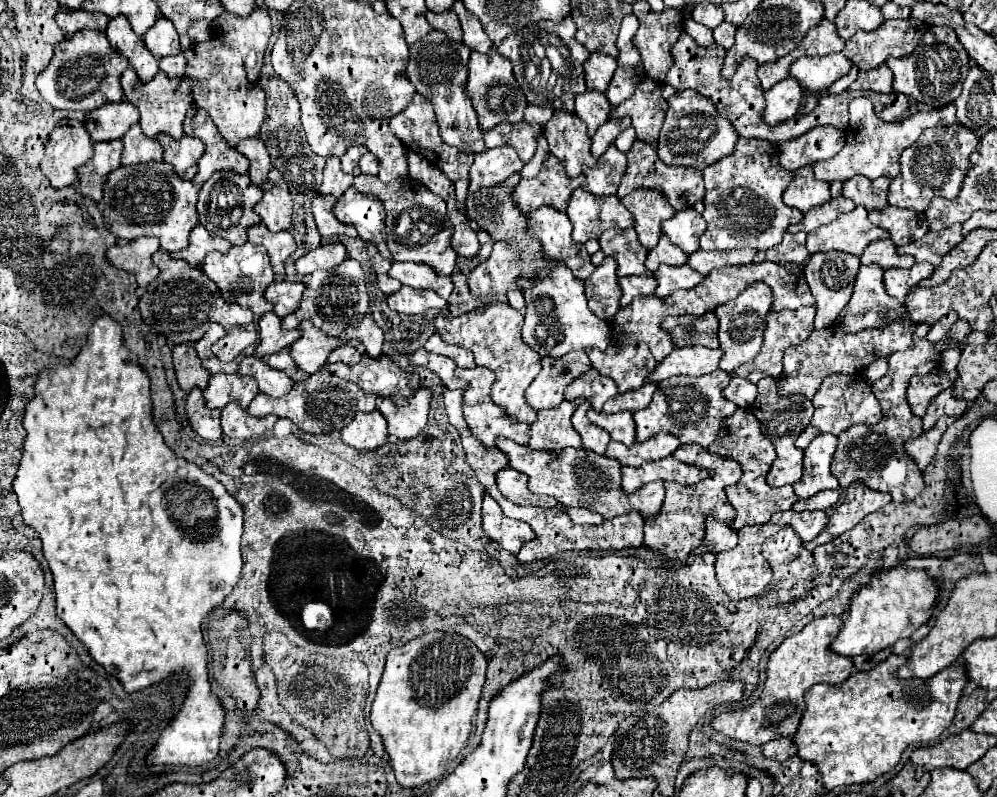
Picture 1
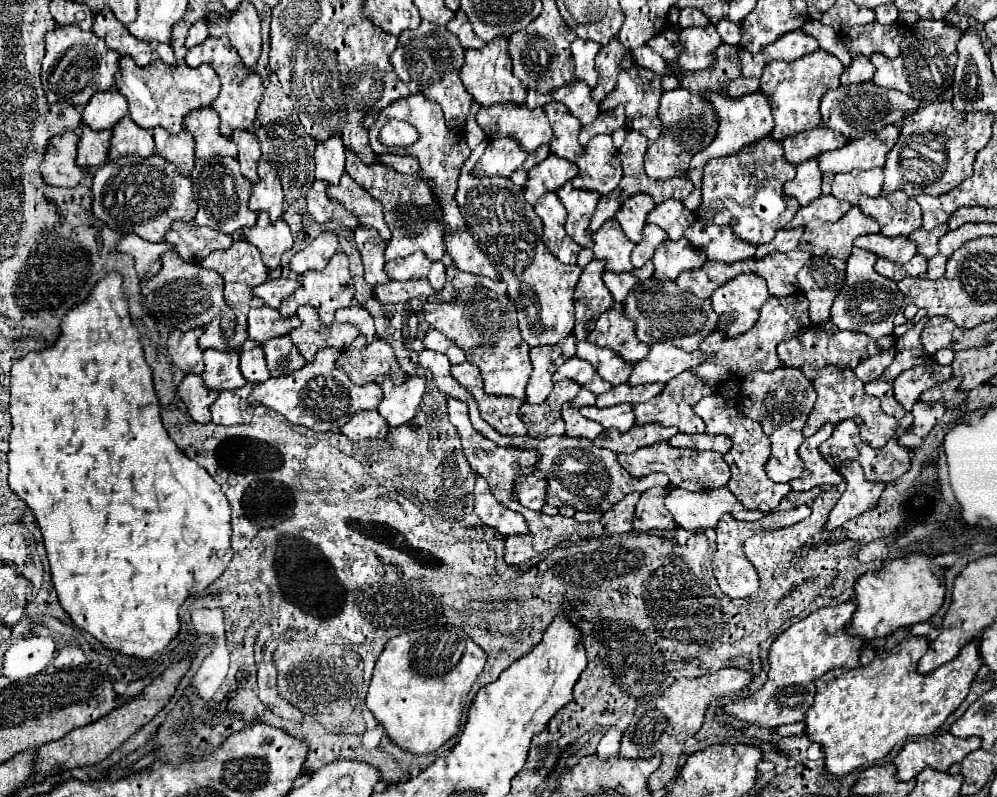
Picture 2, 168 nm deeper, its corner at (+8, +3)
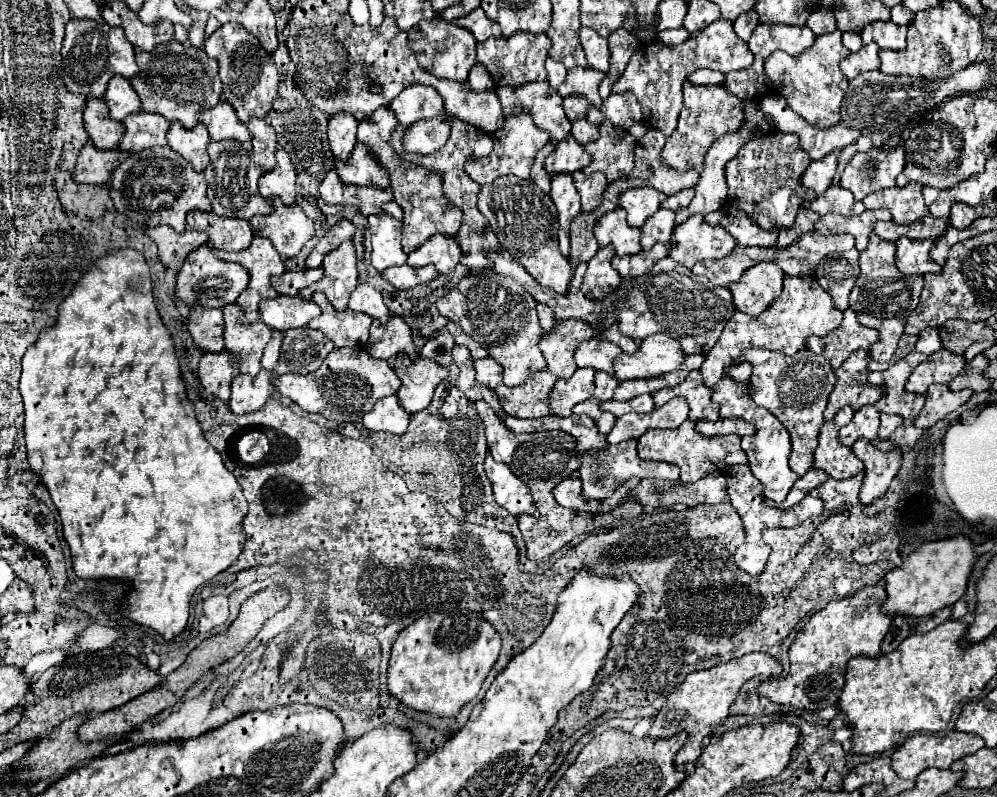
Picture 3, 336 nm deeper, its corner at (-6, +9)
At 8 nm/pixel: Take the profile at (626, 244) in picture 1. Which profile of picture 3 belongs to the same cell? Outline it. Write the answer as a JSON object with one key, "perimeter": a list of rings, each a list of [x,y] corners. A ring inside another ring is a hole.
{"perimeter":[[[616,208],[602,216],[596,222],[594,236],[600,246],[612,244],[618,256],[630,256],[640,252],[640,230],[628,226],[626,212],[622,208]]]}

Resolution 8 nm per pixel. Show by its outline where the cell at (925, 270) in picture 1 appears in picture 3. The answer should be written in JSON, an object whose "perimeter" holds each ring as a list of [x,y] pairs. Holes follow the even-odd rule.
{"perimeter":[[[900,236],[896,240],[896,266],[906,276],[924,276],[928,272],[938,274],[942,270],[940,264],[936,264],[930,258],[930,248],[934,246],[932,240],[908,240],[906,236]]]}

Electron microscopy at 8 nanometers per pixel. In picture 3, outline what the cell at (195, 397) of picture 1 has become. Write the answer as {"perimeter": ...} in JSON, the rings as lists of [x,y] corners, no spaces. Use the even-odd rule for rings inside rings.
{"perimeter":[[[206,352],[200,360],[198,378],[200,384],[214,396],[222,398],[224,402],[230,400],[230,382],[238,376],[240,370],[232,364],[232,356],[228,352]]]}

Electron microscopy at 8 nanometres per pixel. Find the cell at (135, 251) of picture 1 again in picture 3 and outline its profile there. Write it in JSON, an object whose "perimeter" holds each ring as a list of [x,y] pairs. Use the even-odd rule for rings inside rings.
{"perimeter":[[[156,226],[148,228],[146,232],[158,244],[158,254],[166,268],[180,268],[180,264],[184,264],[184,258],[188,258],[188,252],[194,252],[204,242],[208,242],[206,232],[200,230],[176,232],[168,226]]]}

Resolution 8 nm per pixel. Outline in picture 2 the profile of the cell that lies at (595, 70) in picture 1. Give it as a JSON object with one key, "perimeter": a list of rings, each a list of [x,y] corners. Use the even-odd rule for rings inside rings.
{"perimeter":[[[576,38],[572,42],[572,58],[576,64],[576,78],[586,82],[590,88],[596,86],[596,68],[594,68],[594,58],[600,52],[600,46],[592,40],[582,40]]]}

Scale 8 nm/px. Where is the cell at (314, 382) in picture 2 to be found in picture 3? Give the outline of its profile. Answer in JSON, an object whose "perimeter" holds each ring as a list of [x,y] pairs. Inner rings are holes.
{"perimeter":[[[338,348],[328,354],[316,372],[308,376],[286,374],[276,378],[274,386],[282,396],[292,398],[306,412],[322,414],[334,422],[360,422],[362,416],[372,410],[372,404],[376,404],[376,400],[398,392],[400,380],[386,360],[376,360],[364,350]]]}

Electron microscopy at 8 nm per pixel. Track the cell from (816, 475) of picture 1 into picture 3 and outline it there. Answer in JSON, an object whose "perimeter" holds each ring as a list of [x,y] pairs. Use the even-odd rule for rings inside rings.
{"perimeter":[[[844,406],[832,420],[822,424],[822,430],[818,436],[820,444],[814,452],[814,466],[824,470],[834,480],[852,478],[864,468],[862,460],[848,446],[842,446],[838,436],[838,430],[846,426],[852,420],[852,416],[854,416],[854,410]]]}

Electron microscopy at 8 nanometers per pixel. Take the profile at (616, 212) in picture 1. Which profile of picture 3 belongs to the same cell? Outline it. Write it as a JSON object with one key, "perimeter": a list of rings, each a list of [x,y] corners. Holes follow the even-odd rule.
{"perimeter":[[[582,170],[572,174],[574,186],[578,188],[578,194],[582,196],[582,210],[592,212],[602,202],[602,192],[606,188],[606,176],[602,172],[594,172],[586,176]]]}

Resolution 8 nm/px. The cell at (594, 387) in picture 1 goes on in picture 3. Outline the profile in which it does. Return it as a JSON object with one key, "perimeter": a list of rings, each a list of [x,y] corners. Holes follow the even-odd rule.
{"perimeter":[[[592,336],[592,340],[586,340],[576,348],[576,364],[578,366],[590,366],[594,370],[604,370],[608,374],[614,374],[612,362],[620,354],[620,348],[608,340],[600,340],[600,336]]]}

